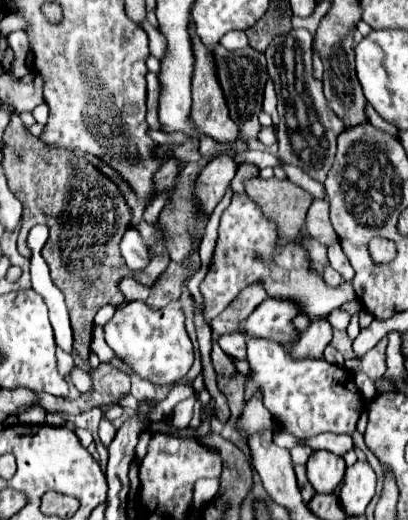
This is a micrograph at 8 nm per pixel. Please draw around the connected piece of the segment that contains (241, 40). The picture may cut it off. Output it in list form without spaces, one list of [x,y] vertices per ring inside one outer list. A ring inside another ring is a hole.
[[[231,31],[231,33],[225,33],[219,43],[229,51],[243,49],[243,47],[247,47],[247,35],[243,31]]]

